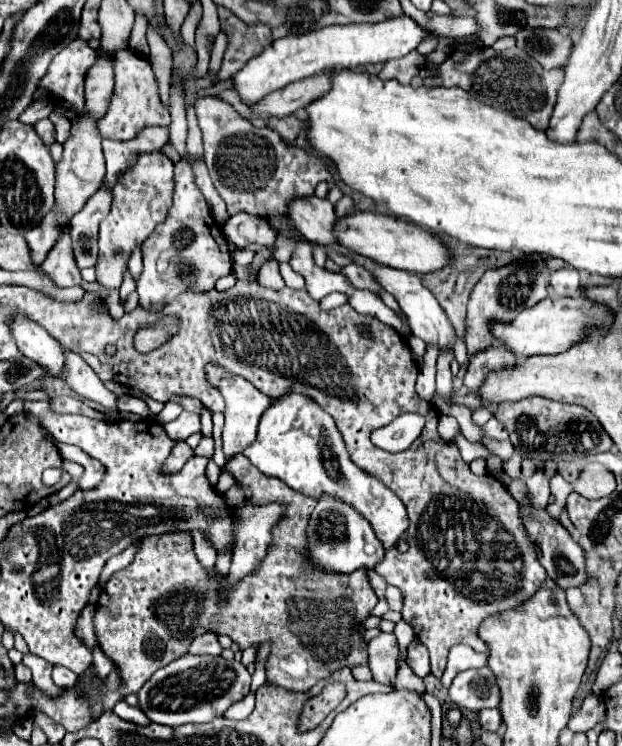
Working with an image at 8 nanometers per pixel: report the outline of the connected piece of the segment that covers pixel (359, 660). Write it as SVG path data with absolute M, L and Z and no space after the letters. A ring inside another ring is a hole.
M238 454L232 460L228 460L226 468L236 476L236 482L246 490L246 494L254 504L284 502L288 506L282 520L272 530L274 538L266 558L248 578L244 578L234 586L234 590L228 594L228 600L224 600L224 608L222 608L216 602L216 590L220 590L226 584L226 580L220 576L216 580L208 578L206 570L200 566L200 562L192 552L192 536L188 532L148 536L140 540L140 548L134 556L134 562L124 570L116 572L102 588L96 616L92 622L96 624L98 646L118 666L122 678L122 688L118 692L110 692L104 688L106 692L104 710L112 710L122 696L128 696L132 692L136 694L158 668L184 656L192 638L208 630L214 630L216 634L228 634L242 650L250 644L258 646L264 640L272 640L274 644L266 664L268 682L274 682L290 692L310 690L316 682L332 676L336 668L354 668L368 664L368 642L364 640L362 632L366 618L370 616L372 608L378 604L378 596L374 594L368 580L368 570L360 568L352 574L316 572L316 568L312 568L312 564L304 560L304 546L308 540L306 526L312 508L316 508L318 500L312 500L310 496L300 496L300 492L288 488L288 484L284 484L280 478L262 474L244 454Z

